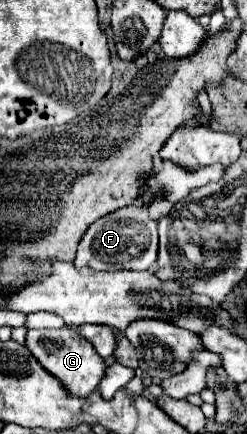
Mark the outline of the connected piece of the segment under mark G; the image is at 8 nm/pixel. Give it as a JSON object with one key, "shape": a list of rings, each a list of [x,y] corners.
{"shape":[[[73,327],[29,329],[25,347],[45,367],[47,373],[59,379],[59,383],[73,397],[87,397],[93,393],[105,375],[105,361],[95,353],[95,349],[91,349],[91,345],[87,345],[87,341],[83,341],[83,337],[79,337],[79,333],[75,333]]]}

